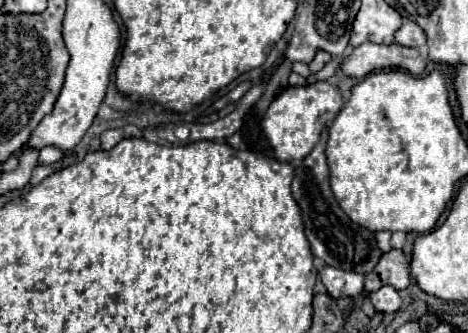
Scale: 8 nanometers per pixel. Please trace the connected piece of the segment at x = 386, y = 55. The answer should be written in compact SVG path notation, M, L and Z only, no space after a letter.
M365 42L353 50L353 54L343 60L343 72L351 78L363 78L373 70L381 68L403 68L411 74L425 72L425 58L415 48L405 48L401 44L373 44Z

